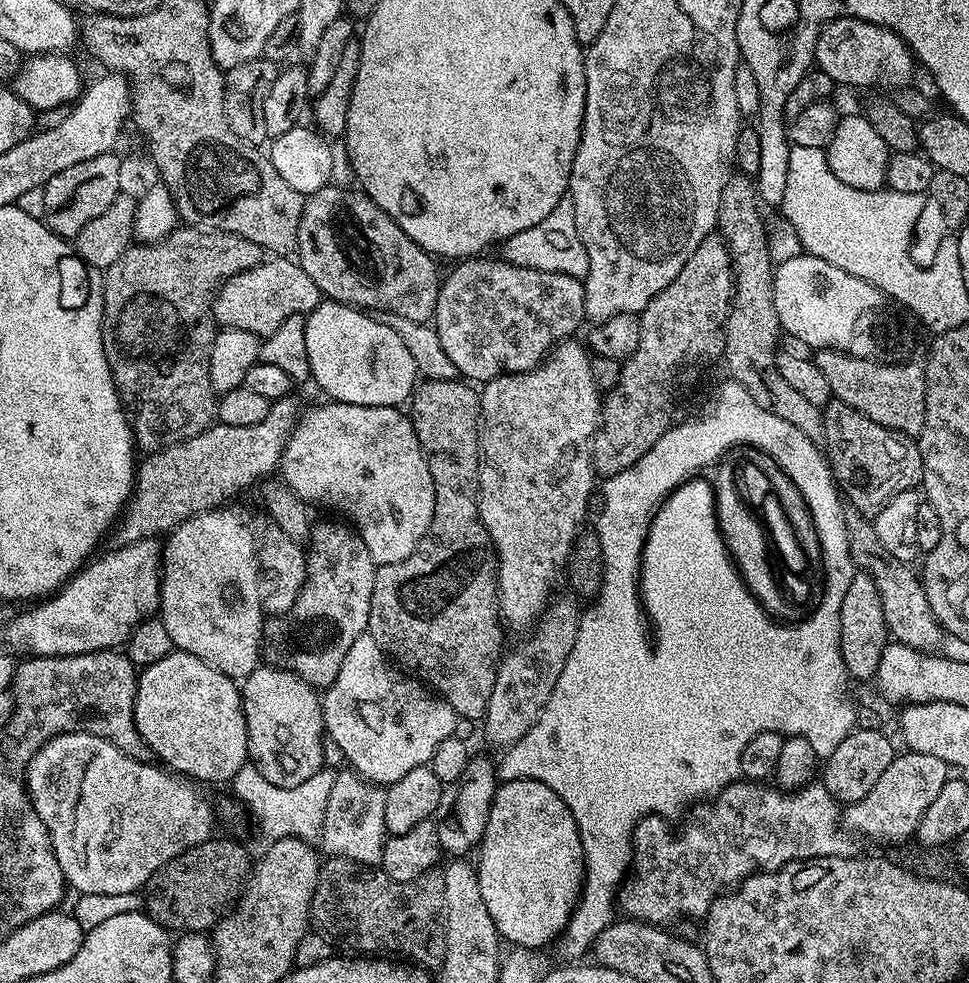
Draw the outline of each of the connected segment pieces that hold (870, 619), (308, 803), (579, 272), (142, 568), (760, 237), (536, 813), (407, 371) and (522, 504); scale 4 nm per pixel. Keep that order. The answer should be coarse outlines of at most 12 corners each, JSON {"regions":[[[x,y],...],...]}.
{"regions":[[[856,571],[842,598],[844,671],[871,681],[890,642],[882,594]],[[256,765],[230,788],[268,842],[321,839],[337,775],[325,766],[283,788]],[[560,200],[538,226],[503,241],[503,259],[581,278],[586,246]],[[157,537],[86,564],[4,630],[20,654],[117,649],[160,602]],[[729,175],[716,226],[732,259],[722,364],[811,440],[824,414],[778,374],[769,229]],[[540,780],[497,787],[475,865],[509,945],[543,949],[584,887],[580,828]],[[321,301],[311,379],[335,403],[399,407],[419,372],[390,327]],[[579,339],[480,392],[480,521],[523,633],[598,484]]]}

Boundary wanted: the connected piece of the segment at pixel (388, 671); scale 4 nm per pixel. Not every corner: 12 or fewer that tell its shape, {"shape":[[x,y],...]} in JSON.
{"shape":[[367,634],[322,696],[324,727],[377,786],[457,735],[445,700]]}

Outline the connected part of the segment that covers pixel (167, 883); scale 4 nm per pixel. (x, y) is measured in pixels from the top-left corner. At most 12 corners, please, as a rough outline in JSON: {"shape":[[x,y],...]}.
{"shape":[[203,840],[154,870],[142,908],[203,932],[250,875],[236,840]]}

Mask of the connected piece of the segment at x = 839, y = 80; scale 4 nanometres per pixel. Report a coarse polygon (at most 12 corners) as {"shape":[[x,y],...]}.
{"shape":[[843,16],[818,34],[833,85],[909,87],[914,57],[890,28]]}

